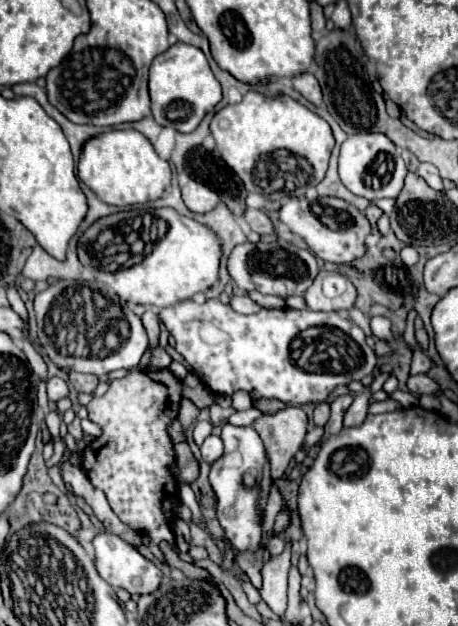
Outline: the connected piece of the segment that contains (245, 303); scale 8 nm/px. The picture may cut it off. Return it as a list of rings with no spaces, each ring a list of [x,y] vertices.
[[[237,294],[237,296],[231,296],[231,308],[235,312],[241,312],[241,314],[255,314],[261,310],[261,306],[257,306],[247,294]]]

